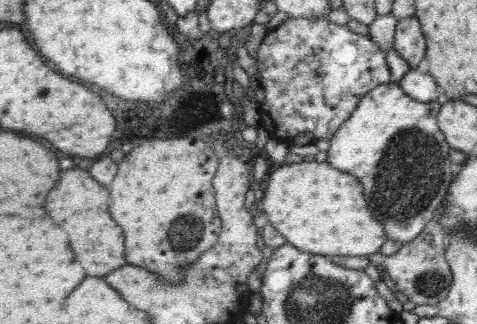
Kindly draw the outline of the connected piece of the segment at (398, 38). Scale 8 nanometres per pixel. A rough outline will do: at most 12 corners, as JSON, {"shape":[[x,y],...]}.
{"shape":[[416,16],[398,21],[391,46],[412,69],[427,46]]}

